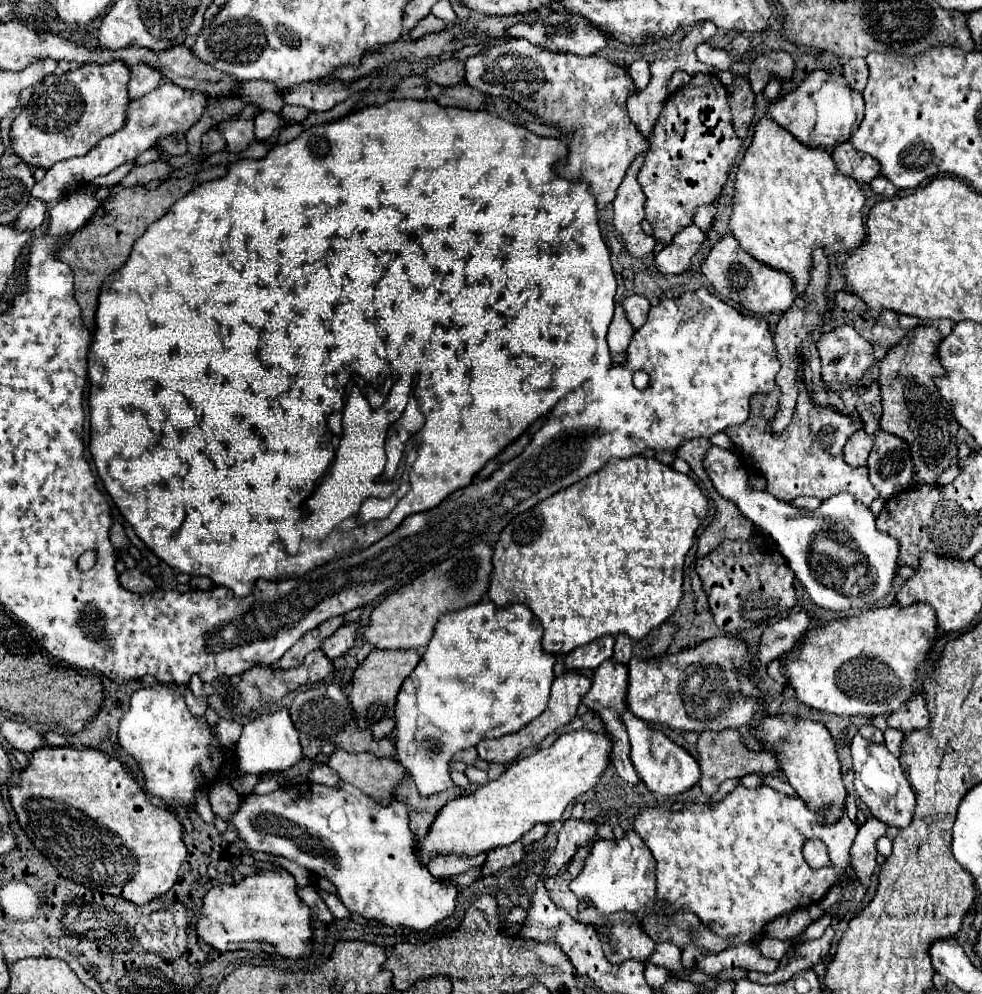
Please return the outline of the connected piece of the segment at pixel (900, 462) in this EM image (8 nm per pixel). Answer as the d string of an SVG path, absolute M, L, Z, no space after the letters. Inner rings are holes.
M878 430L874 434L874 446L866 462L870 470L870 482L884 500L904 492L910 486L914 466L910 464L910 450L904 440Z

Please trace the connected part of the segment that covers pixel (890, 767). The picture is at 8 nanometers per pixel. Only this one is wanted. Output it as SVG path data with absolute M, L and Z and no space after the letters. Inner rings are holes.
M860 734L852 740L852 758L854 758L854 788L858 798L868 806L872 816L886 826L906 828L914 818L914 790L910 788L908 778L900 766L900 760L888 752L884 744L874 744Z

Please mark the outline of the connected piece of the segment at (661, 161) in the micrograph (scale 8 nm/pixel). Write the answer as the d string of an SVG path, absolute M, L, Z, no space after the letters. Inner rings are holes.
M696 74L688 86L668 96L652 128L650 150L638 172L638 184L646 196L646 220L664 244L670 244L674 234L690 224L694 208L720 196L742 148L742 140L732 128L726 96L726 86L714 74Z

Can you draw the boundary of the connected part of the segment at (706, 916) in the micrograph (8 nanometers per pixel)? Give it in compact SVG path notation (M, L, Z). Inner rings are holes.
M736 786L734 792L724 796L724 800L720 800L714 808L706 804L692 804L680 812L642 808L632 822L656 858L658 896L670 904L668 914L672 916L680 908L688 908L718 936L732 940L734 946L744 942L758 942L764 934L764 924L770 920L820 902L824 894L834 886L836 878L846 870L850 860L848 850L858 828L850 822L848 816L842 816L842 820L834 826L818 824L818 820L822 820L822 816L818 816L818 812L810 812L806 804L798 800L798 796L786 796L768 786L750 790ZM812 838L820 838L828 846L832 866L814 870L806 864L802 846Z

